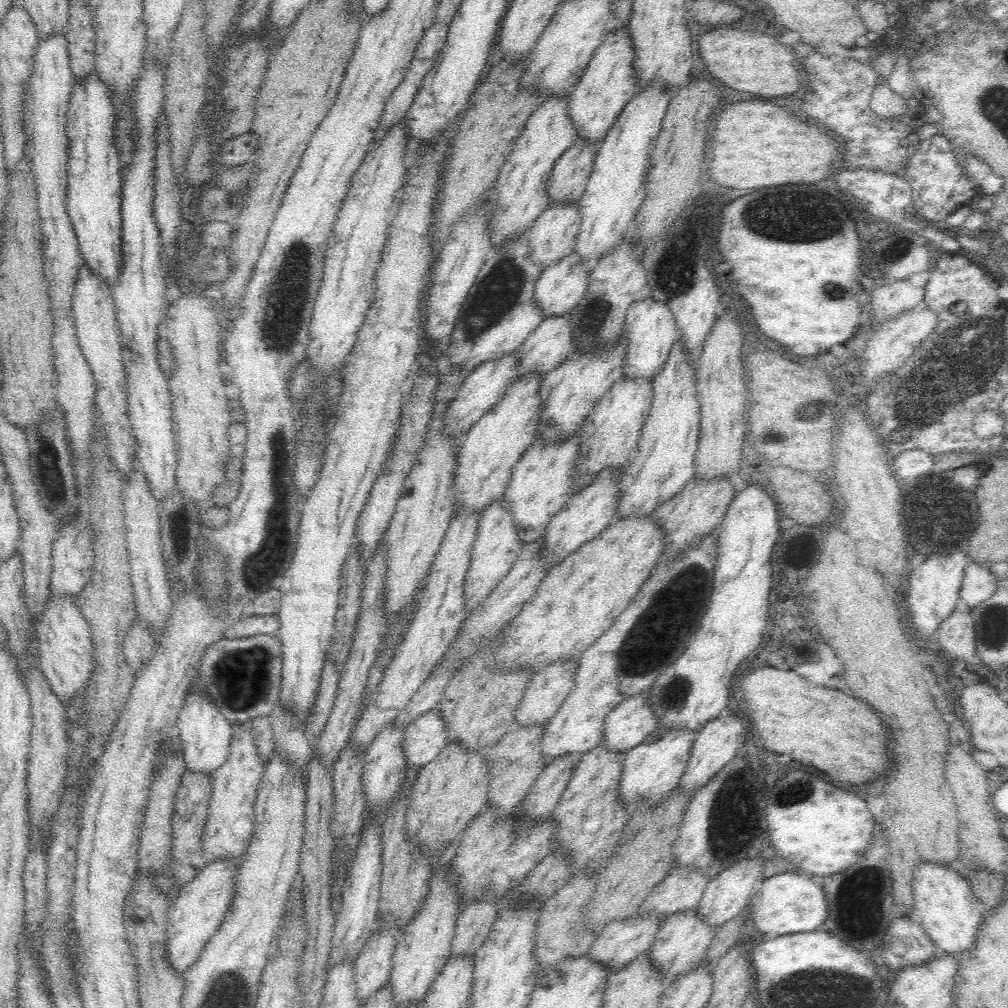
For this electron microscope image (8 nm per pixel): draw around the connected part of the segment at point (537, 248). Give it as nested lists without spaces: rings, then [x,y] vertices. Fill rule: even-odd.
[[[550,205],[525,234],[530,260],[538,269],[546,270],[573,254],[580,226],[578,207]]]

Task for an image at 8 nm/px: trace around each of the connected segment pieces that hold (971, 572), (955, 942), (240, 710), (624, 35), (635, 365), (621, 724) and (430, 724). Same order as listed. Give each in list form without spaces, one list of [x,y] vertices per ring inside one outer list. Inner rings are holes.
[[[969,562],[962,576],[958,598],[964,600],[968,606],[974,607],[994,594],[996,582],[997,578],[990,573],[988,564]]]
[[[920,864],[916,870],[916,876],[912,880],[913,917],[923,926],[926,934],[932,939],[939,952],[952,953],[958,955],[967,949],[970,949],[976,938],[976,932],[980,928],[980,922],[984,912],[980,910],[982,902],[972,894],[971,886],[961,872],[954,870],[952,866],[938,866],[938,864]]]
[[[278,615],[244,616],[225,631],[225,638],[211,644],[200,659],[196,677],[191,683],[192,692],[206,693],[233,726],[248,727],[252,716],[270,715],[274,702],[279,698],[281,640],[274,636],[279,626]]]
[[[622,27],[607,33],[568,98],[568,115],[576,130],[576,138],[580,137],[584,143],[598,146],[616,124],[624,107],[637,94],[632,60],[634,51],[627,29]]]
[[[652,297],[636,301],[626,315],[624,330],[627,350],[622,377],[646,379],[652,382],[652,379],[655,379],[655,376],[660,375],[660,372],[664,370],[673,344],[677,340],[677,326],[672,311],[668,309],[668,305],[660,304]]]
[[[640,693],[611,709],[602,726],[602,743],[606,749],[624,756],[642,744],[657,725],[658,719],[646,701],[646,695]]]
[[[430,709],[422,713],[403,733],[404,763],[406,768],[415,772],[432,762],[447,744],[446,729],[440,711]]]

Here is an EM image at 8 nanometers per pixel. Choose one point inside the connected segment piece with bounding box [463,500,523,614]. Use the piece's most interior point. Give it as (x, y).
(496, 547)

